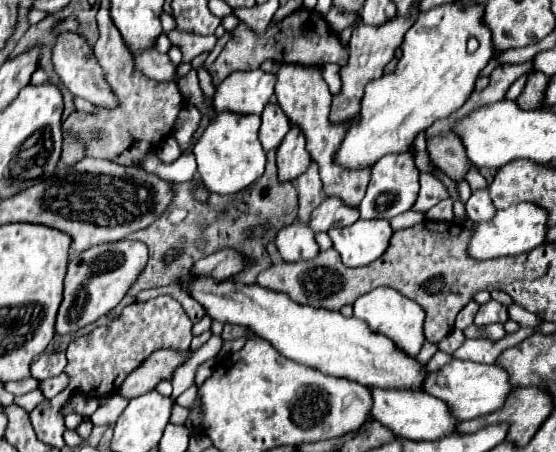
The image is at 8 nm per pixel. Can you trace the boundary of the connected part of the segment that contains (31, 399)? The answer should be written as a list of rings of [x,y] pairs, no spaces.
[[[36,389],[36,391],[30,391],[30,393],[26,393],[26,395],[22,395],[22,397],[16,397],[16,405],[22,405],[26,411],[32,411],[40,401],[44,401],[44,397],[38,393],[40,389]]]

